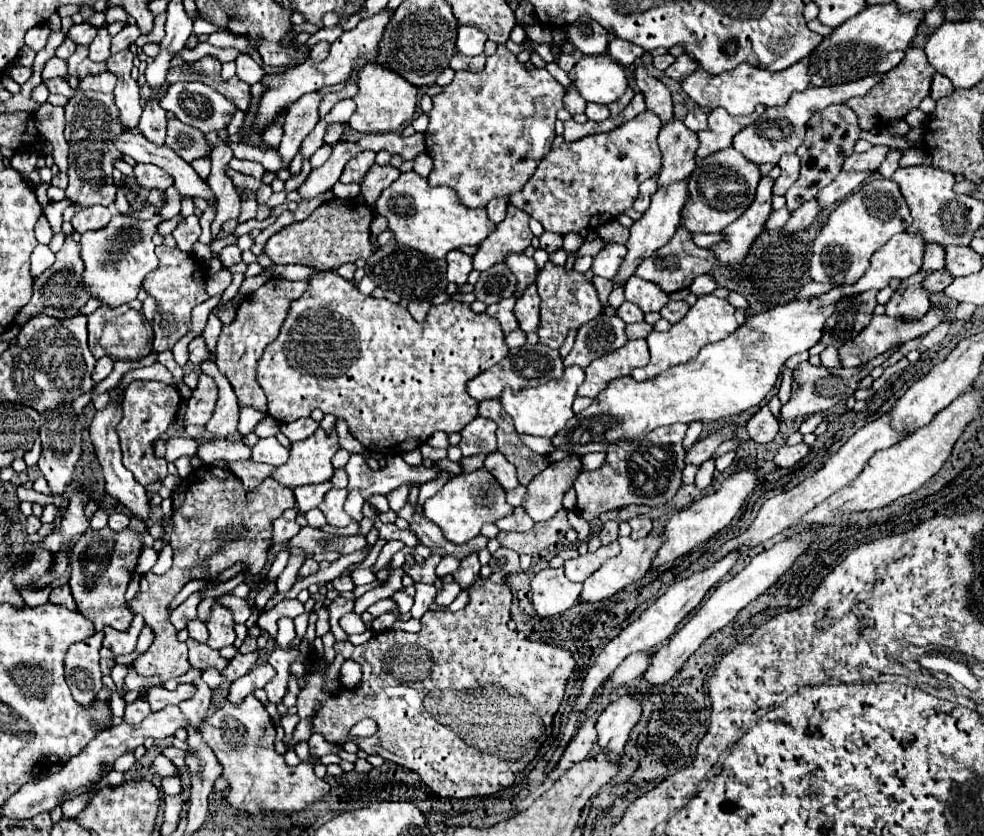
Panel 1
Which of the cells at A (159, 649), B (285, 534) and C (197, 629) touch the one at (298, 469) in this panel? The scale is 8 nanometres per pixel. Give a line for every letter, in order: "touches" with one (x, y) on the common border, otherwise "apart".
A: touches (280, 483)
B: apart
C: apart

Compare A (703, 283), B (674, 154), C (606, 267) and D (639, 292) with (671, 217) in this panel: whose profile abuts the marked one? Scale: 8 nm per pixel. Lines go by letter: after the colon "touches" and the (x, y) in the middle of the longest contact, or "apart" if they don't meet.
A: apart
B: touches (672, 182)
C: touches (622, 261)
D: touches (628, 279)

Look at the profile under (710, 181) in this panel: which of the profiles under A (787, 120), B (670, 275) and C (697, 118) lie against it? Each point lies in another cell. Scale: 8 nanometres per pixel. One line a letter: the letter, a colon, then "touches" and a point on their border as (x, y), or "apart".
A: touches (744, 155)
B: touches (686, 229)
C: apart

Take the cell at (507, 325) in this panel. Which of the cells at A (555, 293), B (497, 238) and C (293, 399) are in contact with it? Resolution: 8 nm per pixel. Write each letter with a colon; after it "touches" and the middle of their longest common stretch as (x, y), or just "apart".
A: apart
B: apart
C: touches (496, 320)

